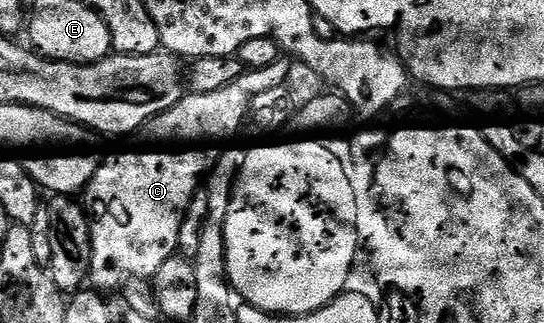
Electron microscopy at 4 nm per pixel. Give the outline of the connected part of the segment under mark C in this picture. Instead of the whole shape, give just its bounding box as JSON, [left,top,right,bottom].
[83,59,289,290]

